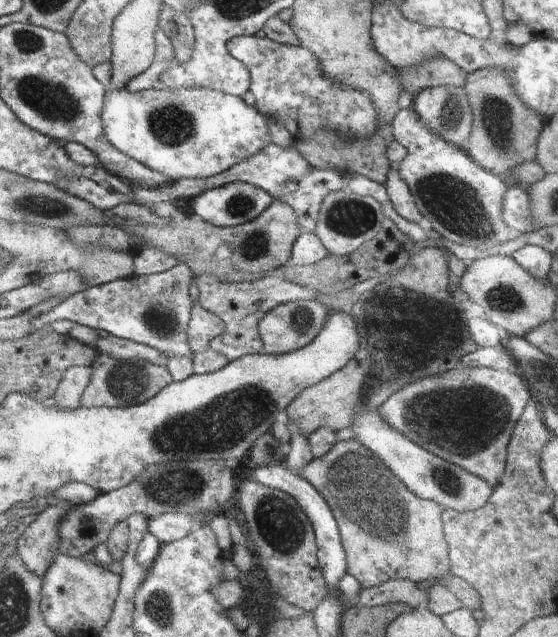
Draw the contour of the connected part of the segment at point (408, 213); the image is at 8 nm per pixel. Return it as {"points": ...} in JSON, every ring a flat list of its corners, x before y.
{"points":[[390,165,384,184,396,214,410,222,425,225,422,213,417,209,407,182,400,176,397,165]]}

